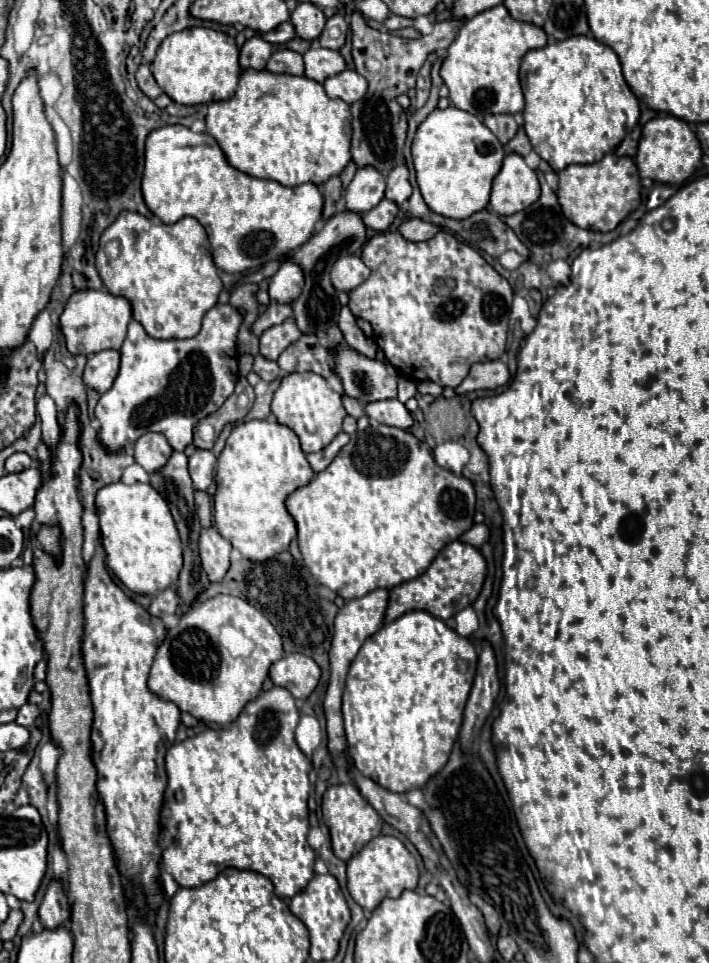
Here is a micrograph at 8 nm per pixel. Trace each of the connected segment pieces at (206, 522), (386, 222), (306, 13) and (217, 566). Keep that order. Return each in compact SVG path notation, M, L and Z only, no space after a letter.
M195 491L195 509L203 527L211 525L211 499L205 491Z
M381 199L373 209L369 209L369 211L363 213L363 221L365 221L365 225L371 227L371 229L385 231L385 229L393 223L397 211L399 211L397 203L389 201L389 199Z
M309 1L299 3L295 7L295 11L291 13L291 23L295 25L297 37L301 37L305 41L315 41L321 35L325 21L327 21L327 17L323 15L323 11Z
M215 527L201 529L199 537L199 557L209 581L221 581L229 569L231 545Z

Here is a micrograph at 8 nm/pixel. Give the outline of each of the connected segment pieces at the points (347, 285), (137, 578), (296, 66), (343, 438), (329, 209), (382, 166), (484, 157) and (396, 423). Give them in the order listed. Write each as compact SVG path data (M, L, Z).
M357 255L339 257L331 269L331 283L337 291L353 291L369 277L369 267Z
M117 481L101 487L95 503L107 565L123 585L145 595L157 595L171 587L183 566L183 549L167 501L149 483L125 485Z
M277 49L271 59L267 61L267 69L273 73L287 73L287 75L303 75L303 57L291 49Z
M341 431L325 449L321 449L321 451L317 451L317 453L309 453L309 455L307 455L307 461L309 461L311 469L313 469L315 473L323 471L323 469L335 459L335 455L341 451L341 447L347 445L347 443L349 443L349 435L347 435L345 431Z
M337 175L331 177L327 183L321 185L321 193L323 193L323 199L325 199L323 219L329 219L337 211L337 203L341 199L341 179Z
M355 9L351 15L351 31L353 31L353 61L357 67L357 73L361 73L369 89L361 101L351 103L351 115L353 115L353 139L351 139L351 155L357 167L373 165L383 175L387 175L403 157L403 145L407 139L407 115L401 105L397 105L397 95L407 93L411 87L415 87L415 77L425 63L427 55L437 49L447 49L457 31L461 21L447 19L441 23L435 23L433 33L419 37L419 39L401 39L391 37L389 33L381 33L377 29L371 29L367 25L367 19L361 17L361 13Z
M449 105L447 109L435 109L417 127L411 155L421 195L429 209L443 217L467 219L489 205L491 181L501 169L505 151L475 115Z
M397 399L367 403L365 411L367 411L369 419L383 423L383 425L391 425L391 427L399 427L399 429L409 429L413 425L413 415Z

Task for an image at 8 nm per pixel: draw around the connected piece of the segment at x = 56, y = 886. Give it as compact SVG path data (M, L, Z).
M51 879L51 883L47 885L43 903L39 907L39 917L41 917L43 927L47 927L47 929L55 929L69 921L71 911L69 911L69 899L67 899L63 881Z

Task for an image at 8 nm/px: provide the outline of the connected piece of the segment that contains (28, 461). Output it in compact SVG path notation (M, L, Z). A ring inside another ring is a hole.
M13 453L7 461L5 461L5 469L7 473L21 473L29 467L33 467L35 461L27 455L27 453Z

